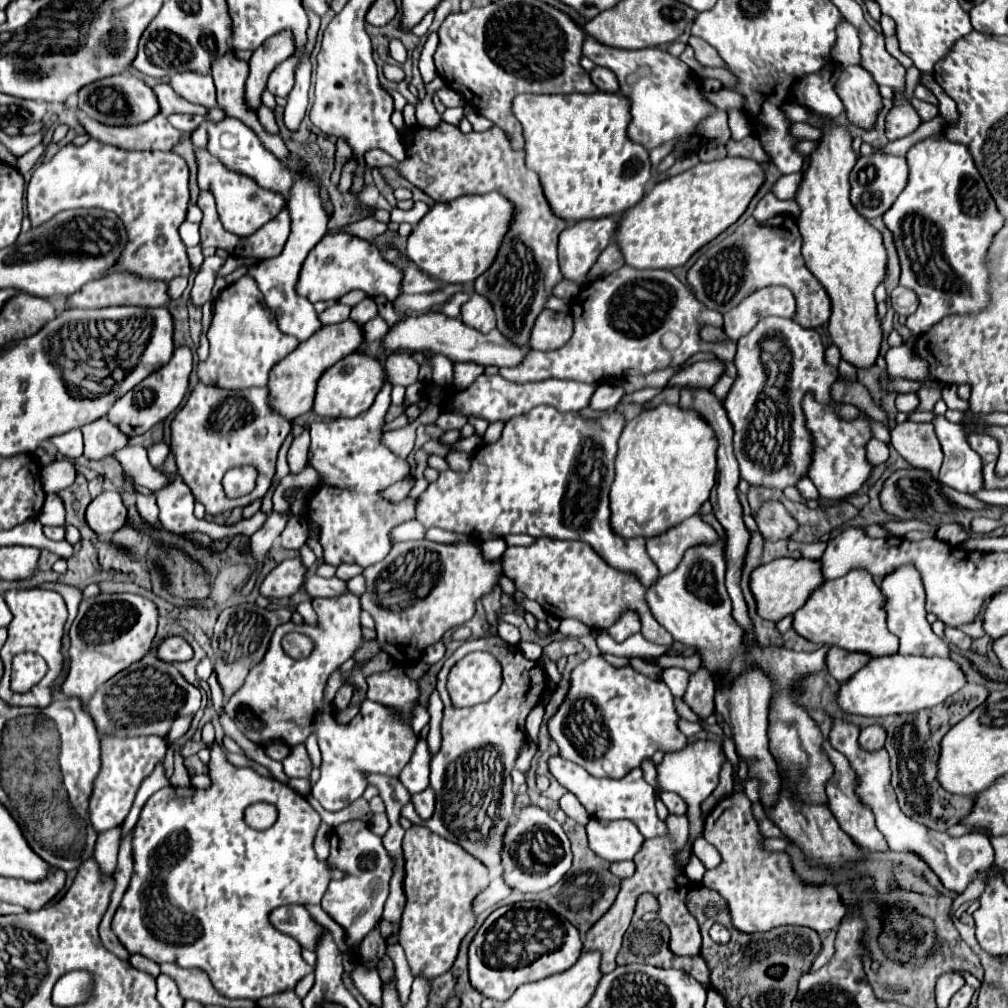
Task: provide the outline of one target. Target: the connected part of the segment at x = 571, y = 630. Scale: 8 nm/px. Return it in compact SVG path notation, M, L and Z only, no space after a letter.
M562 620L562 622L560 622L558 632L562 632L564 636L580 638L580 636L588 636L588 634L590 634L590 628L588 628L588 626L584 626L584 624L582 624L582 622L578 622L578 620Z

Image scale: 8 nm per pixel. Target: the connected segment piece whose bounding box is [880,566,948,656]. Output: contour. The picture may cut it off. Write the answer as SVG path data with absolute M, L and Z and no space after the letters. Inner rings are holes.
M898 568L898 572L892 572L890 576L886 576L882 580L882 594L886 598L884 602L884 612L886 612L886 620L888 620L888 630L892 634L896 634L900 638L900 654L946 654L948 652L948 644L944 640L940 640L928 620L926 620L926 610L924 610L924 588L922 588L922 580L918 576L918 572L914 572L914 568ZM920 618L920 620L916 620ZM920 622L920 624L916 624Z

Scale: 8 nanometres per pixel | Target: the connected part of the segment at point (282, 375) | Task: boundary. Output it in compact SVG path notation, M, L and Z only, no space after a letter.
M352 320L324 326L322 332L316 332L314 336L310 336L310 340L300 342L298 348L294 352L290 352L290 356L280 360L270 370L270 380L268 380L270 408L274 408L286 420L294 420L294 418L306 414L312 408L316 382L322 376L322 372L328 366L342 360L346 354L358 350L360 344L362 344L362 328L358 324L354 324Z

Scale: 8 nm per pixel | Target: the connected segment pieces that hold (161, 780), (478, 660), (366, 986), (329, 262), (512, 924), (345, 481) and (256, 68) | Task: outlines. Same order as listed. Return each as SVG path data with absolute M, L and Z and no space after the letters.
M160 762L156 768L154 768L154 772L140 784L140 790L138 790L138 794L136 794L136 800L134 800L134 806L132 806L132 810L130 810L130 814L126 816L126 820L124 820L124 824L122 824L122 838L128 834L128 830L138 822L138 814L140 814L140 810L142 810L142 806L146 804L146 800L154 794L154 792L158 792L160 788L164 788L164 786L168 786L170 782L168 782L168 776L166 776L166 772L164 772L164 764Z
M470 652L450 670L447 690L454 708L490 700L502 684L502 668L488 652Z
M356 966L356 970L352 972L352 980L354 980L354 986L362 992L362 996L380 1006L380 996L382 996L382 990L380 990L380 976L376 970L370 970L370 968L364 968L364 966Z
M350 234L324 236L304 260L296 292L314 304L320 300L338 300L356 288L364 290L368 296L386 296L388 300L394 300L398 296L398 268L386 264L386 260L378 256L378 248L368 240Z
M518 902L500 906L478 928L468 950L470 982L486 998L508 1000L520 984L536 982L564 972L576 964L582 952L578 930L560 916L554 916L544 902Z
M386 378L374 404L366 412L356 418L336 418L310 426L312 444L308 464L320 472L322 486L308 502L308 520L320 526L320 544L328 564L358 564L368 568L384 560L392 548L390 530L414 518L416 500L406 498L400 504L388 504L378 496L382 488L402 480L410 472L408 462L400 460L380 442L384 414L390 406L390 390L392 384Z
M282 32L282 36L274 36L266 46L256 50L250 58L250 76L246 80L246 104L258 112L262 106L262 92L266 90L266 82L270 72L282 64L286 58L294 54L294 40L290 40L290 32Z

